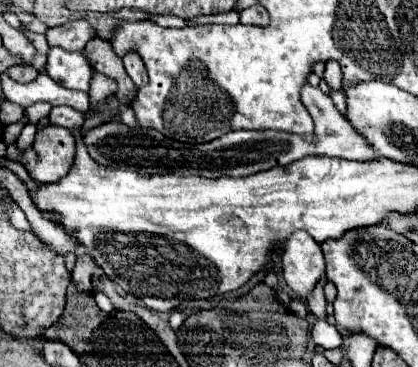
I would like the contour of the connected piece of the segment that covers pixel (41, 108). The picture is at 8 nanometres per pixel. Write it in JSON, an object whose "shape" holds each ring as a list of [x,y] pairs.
{"shape":[[[36,102],[36,104],[32,104],[32,106],[28,106],[26,108],[26,114],[28,114],[28,120],[30,122],[34,122],[34,124],[38,124],[40,122],[40,118],[44,118],[44,116],[48,116],[50,114],[50,104],[48,102]]]}

